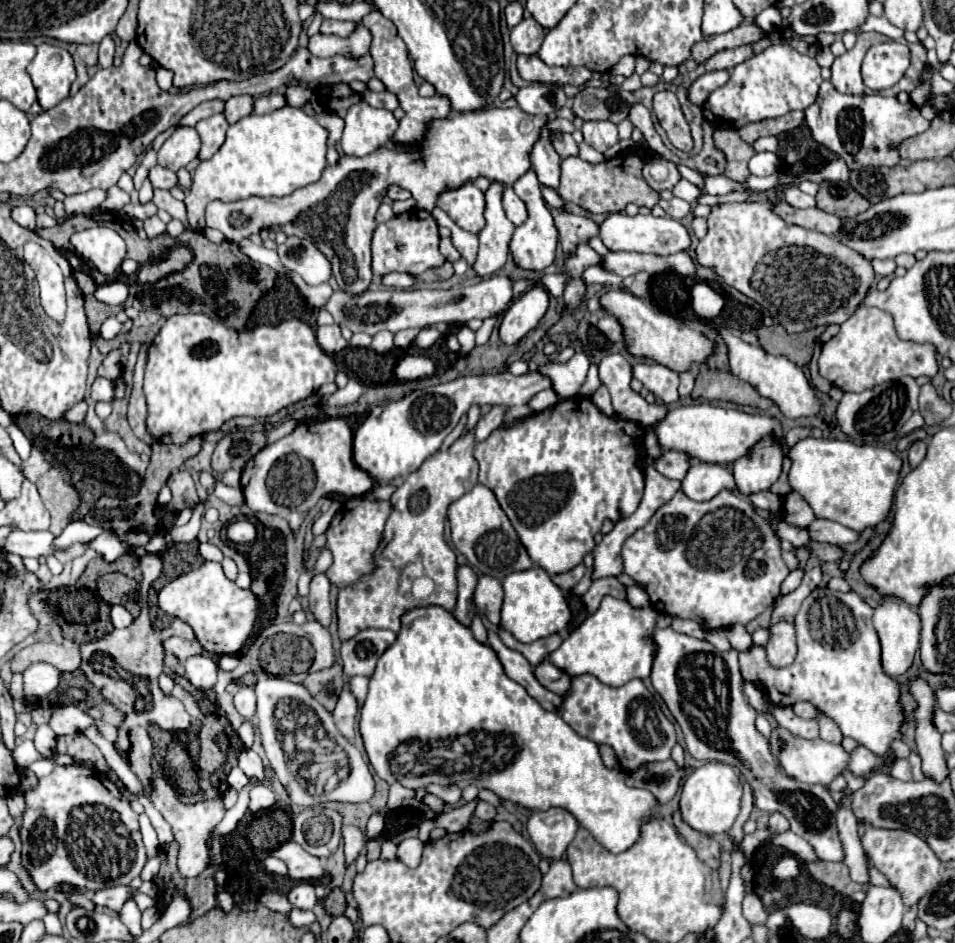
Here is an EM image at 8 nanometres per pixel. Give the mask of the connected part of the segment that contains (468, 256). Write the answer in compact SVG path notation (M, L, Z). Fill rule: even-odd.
M450 225L450 231L452 231L452 243L454 247L460 251L460 255L468 261L468 265L474 263L476 259L476 247L478 247L478 235L476 233L470 233L470 231L464 231L462 227L458 225Z

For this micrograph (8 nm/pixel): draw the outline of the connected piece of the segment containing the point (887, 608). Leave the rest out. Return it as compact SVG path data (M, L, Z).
M890 599L884 601L876 611L874 611L874 629L880 637L880 645L882 645L882 667L888 675L898 677L900 673L908 671L908 667L912 665L914 653L918 649L920 643L920 617L918 613L906 605L904 601L898 599Z

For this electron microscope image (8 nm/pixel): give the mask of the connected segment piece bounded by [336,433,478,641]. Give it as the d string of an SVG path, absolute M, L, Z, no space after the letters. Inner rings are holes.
M472 433L460 437L448 451L438 451L420 467L408 475L408 479L392 493L392 511L384 527L382 541L374 551L374 569L362 575L354 585L346 585L338 592L338 635L348 641L362 629L400 629L400 615L414 607L440 605L448 611L456 605L456 555L444 541L444 523L448 519L448 507L462 495L472 491L478 483L478 463L472 455ZM430 577L436 585L434 593L426 599L414 599L410 589L414 579Z

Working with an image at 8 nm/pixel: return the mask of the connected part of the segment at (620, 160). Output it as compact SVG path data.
M632 151L632 161L628 159L628 155L618 155L614 159L598 163L598 165L582 161L580 157L562 159L558 195L564 201L576 203L590 213L602 213L602 215L614 213L614 211L624 211L624 207L628 203L636 203L638 207L646 205L652 209L660 197L652 187L648 187L648 183L642 177L642 165L646 161L650 161L650 155L644 153L644 157L642 157L638 151Z

